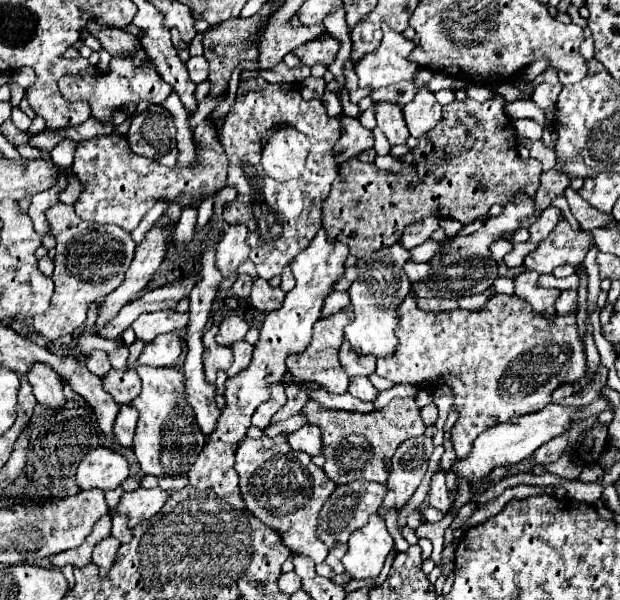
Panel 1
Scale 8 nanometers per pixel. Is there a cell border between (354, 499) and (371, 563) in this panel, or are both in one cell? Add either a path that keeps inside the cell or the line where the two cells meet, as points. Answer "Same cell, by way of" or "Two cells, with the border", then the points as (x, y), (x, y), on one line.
Two cells, with the border (347, 544), (350, 535), (352, 535), (352, 533), (354, 533), (356, 529), (364, 527), (364, 525), (368, 523), (369, 518), (374, 513), (378, 512)

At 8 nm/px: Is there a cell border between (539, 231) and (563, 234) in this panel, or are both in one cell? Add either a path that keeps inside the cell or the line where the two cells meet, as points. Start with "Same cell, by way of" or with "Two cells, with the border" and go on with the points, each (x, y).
Two cells, with the border (539, 244), (552, 234), (552, 231), (554, 231), (556, 225), (560, 222), (560, 219), (563, 216)

